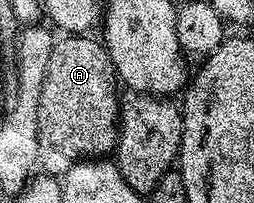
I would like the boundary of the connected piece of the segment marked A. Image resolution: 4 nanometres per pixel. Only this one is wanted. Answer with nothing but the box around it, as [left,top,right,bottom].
[39,35,119,175]

